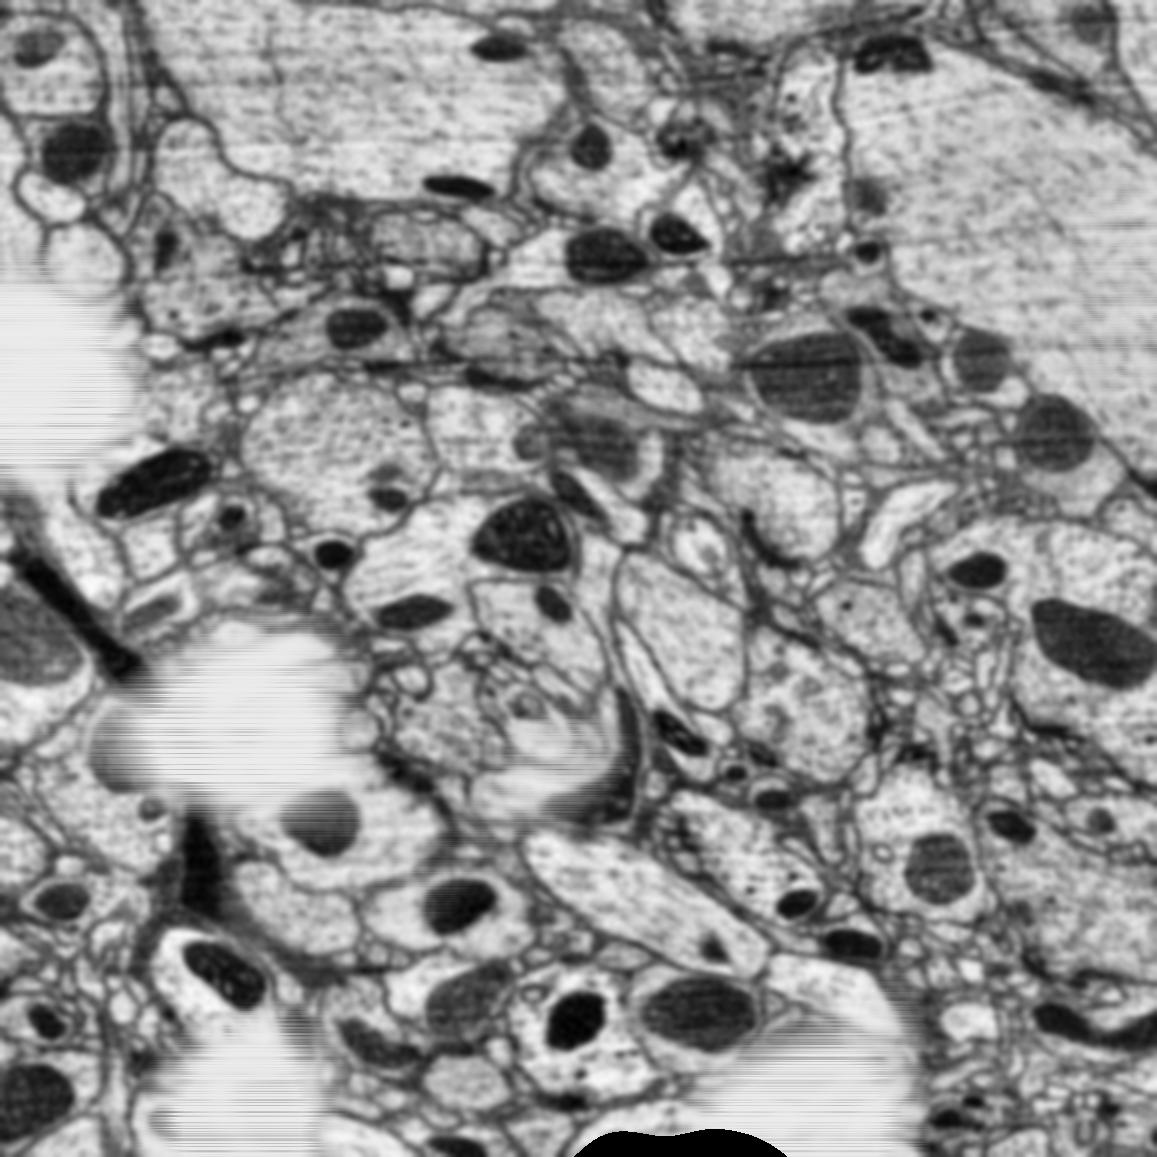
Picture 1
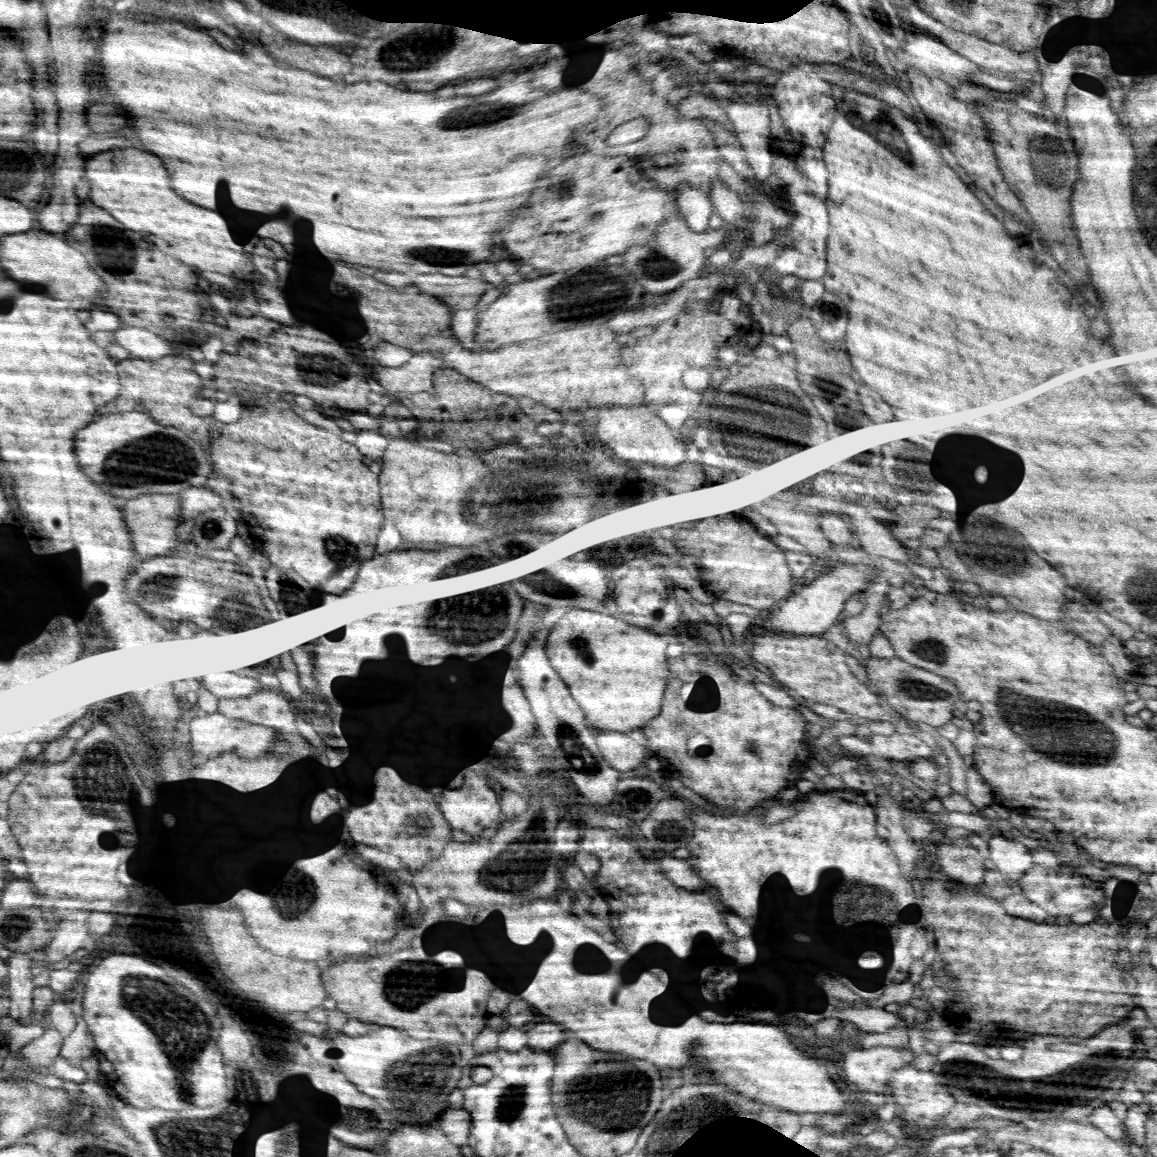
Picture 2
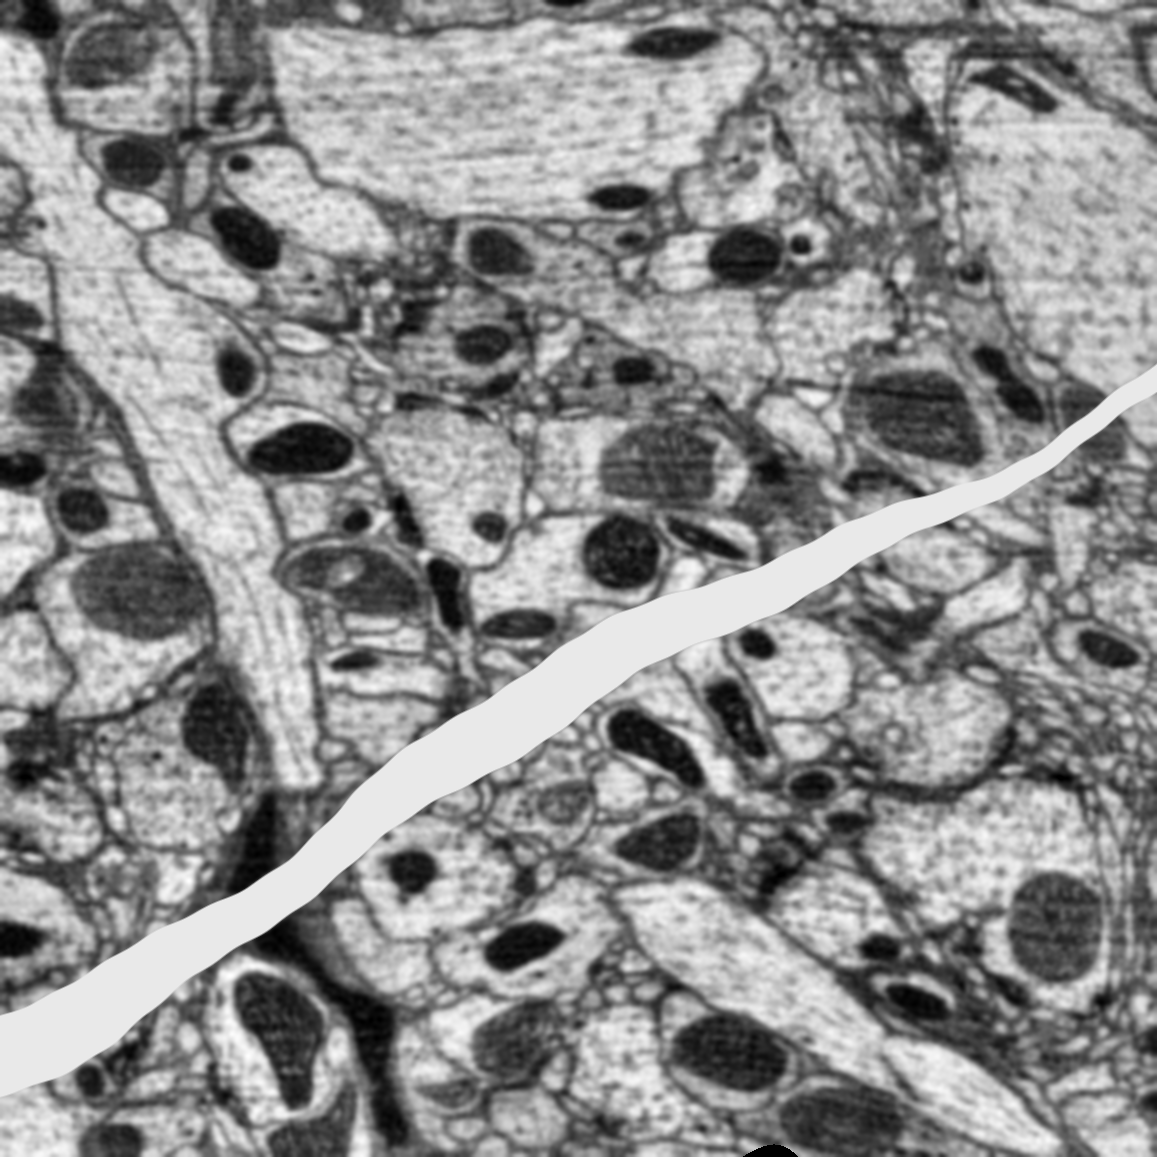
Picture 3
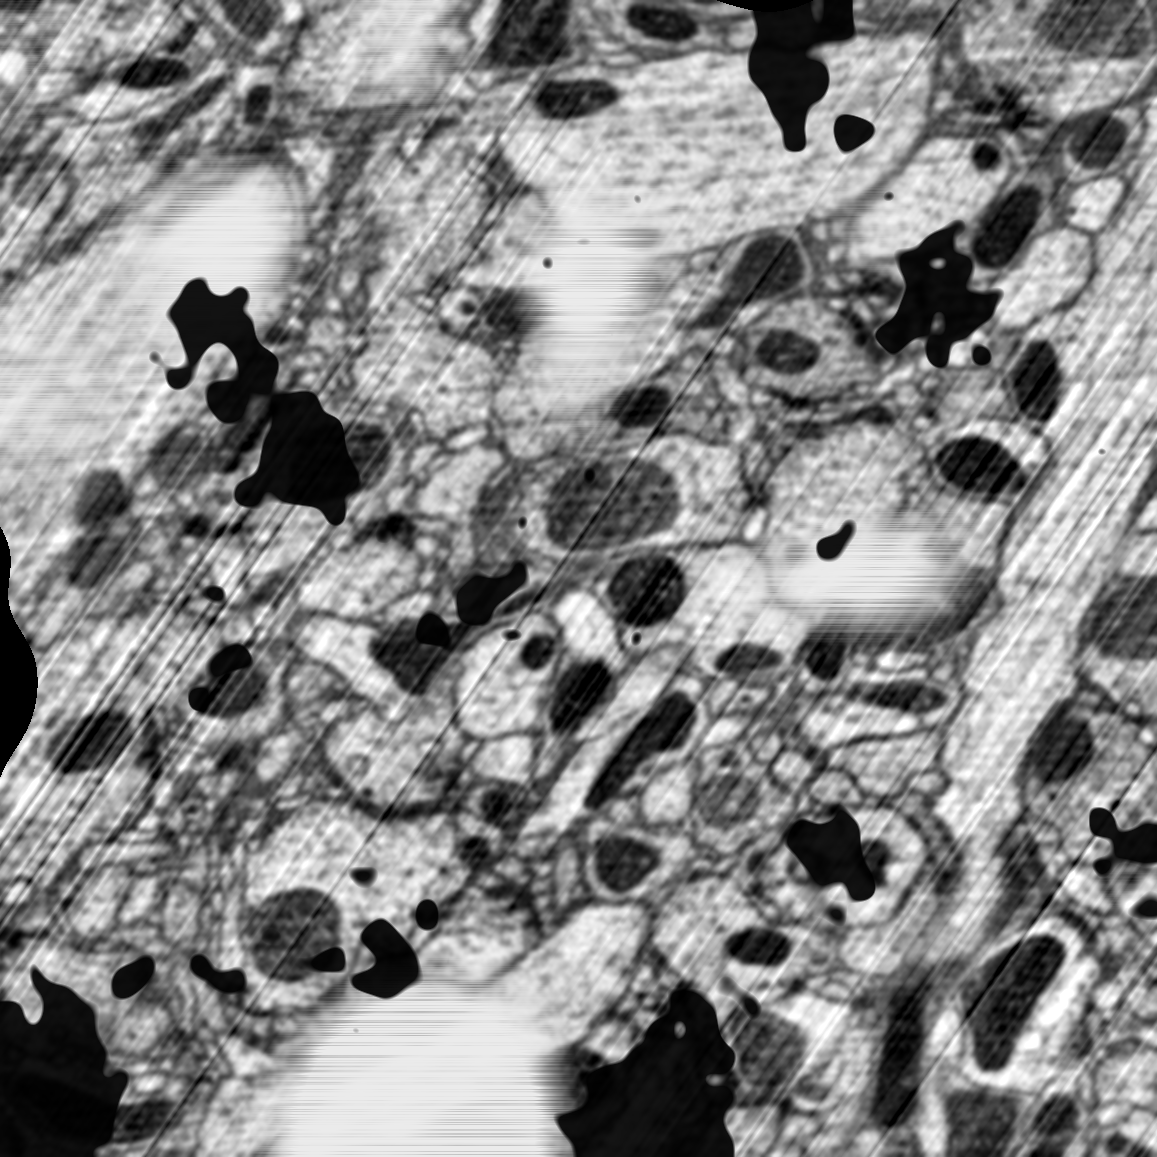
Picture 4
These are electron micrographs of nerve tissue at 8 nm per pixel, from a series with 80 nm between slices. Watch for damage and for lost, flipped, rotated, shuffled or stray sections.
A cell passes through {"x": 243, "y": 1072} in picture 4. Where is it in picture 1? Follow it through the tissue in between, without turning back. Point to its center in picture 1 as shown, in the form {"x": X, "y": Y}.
{"x": 978, "y": 1020}

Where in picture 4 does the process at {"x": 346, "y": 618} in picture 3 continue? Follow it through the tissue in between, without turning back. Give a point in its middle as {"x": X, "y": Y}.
{"x": 900, "y": 660}

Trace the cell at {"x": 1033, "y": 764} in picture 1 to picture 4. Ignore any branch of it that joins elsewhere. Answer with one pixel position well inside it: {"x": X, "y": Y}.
{"x": 139, "y": 900}

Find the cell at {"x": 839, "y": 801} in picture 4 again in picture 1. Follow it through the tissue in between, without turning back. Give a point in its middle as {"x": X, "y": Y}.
{"x": 360, "y": 731}

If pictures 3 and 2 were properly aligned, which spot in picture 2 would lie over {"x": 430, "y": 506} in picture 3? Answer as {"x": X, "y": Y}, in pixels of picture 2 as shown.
{"x": 281, "y": 527}

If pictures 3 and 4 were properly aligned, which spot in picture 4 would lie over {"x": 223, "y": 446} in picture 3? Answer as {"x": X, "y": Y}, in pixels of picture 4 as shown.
{"x": 1059, "y": 470}

